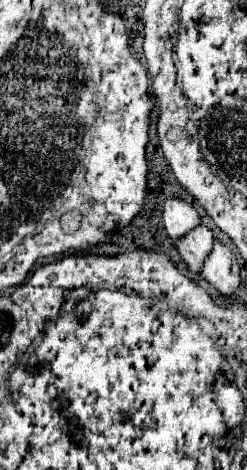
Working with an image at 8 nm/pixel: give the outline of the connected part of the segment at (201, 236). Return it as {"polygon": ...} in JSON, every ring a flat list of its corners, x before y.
{"polygon":[[200,223,192,231,188,231,188,235,176,241,176,249,192,271,200,271,204,263,204,255,212,249,212,243,214,243,212,231,204,223]]}

